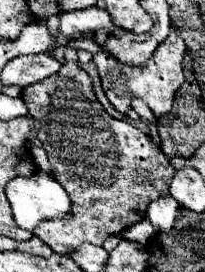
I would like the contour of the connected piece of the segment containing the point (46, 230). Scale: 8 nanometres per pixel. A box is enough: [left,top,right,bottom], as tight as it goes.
[23,47,175,255]

